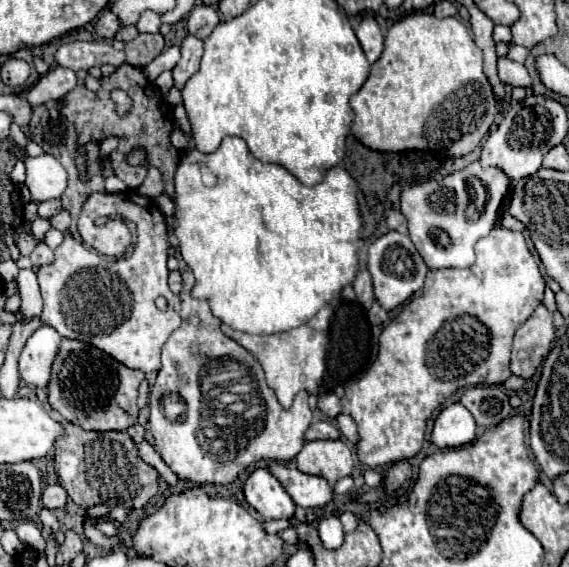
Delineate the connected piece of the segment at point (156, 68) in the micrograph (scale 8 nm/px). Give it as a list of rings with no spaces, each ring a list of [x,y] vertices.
[[[173,44],[169,48],[165,48],[151,64],[147,64],[143,68],[143,74],[147,76],[147,80],[153,82],[163,70],[171,70],[179,62],[179,58],[181,58],[181,48],[177,44]]]

